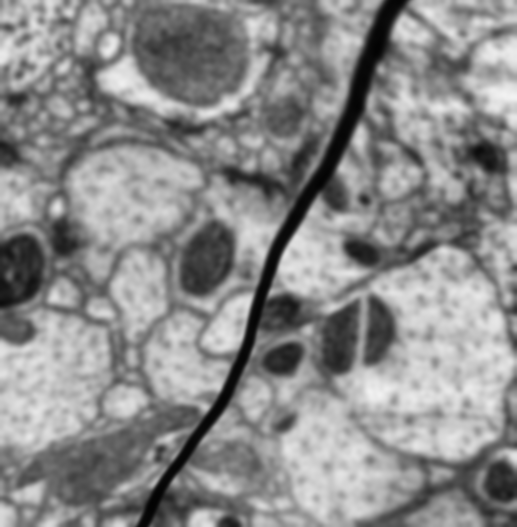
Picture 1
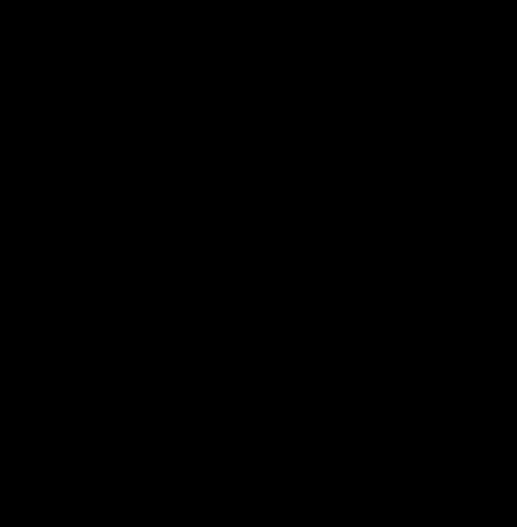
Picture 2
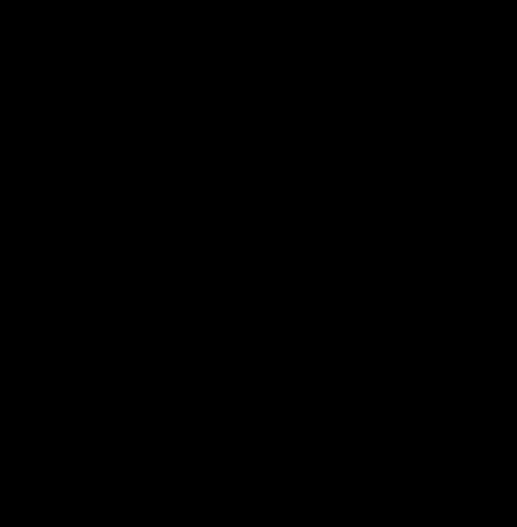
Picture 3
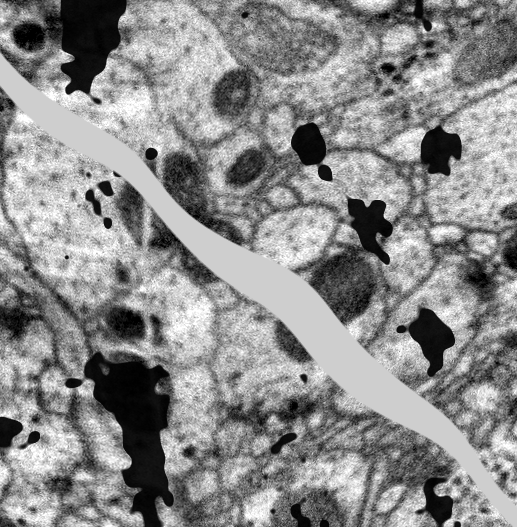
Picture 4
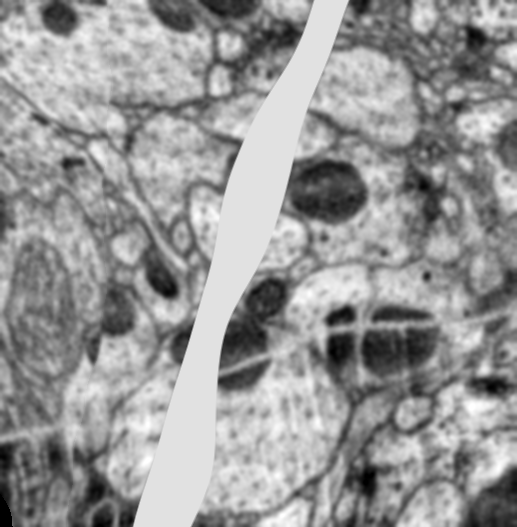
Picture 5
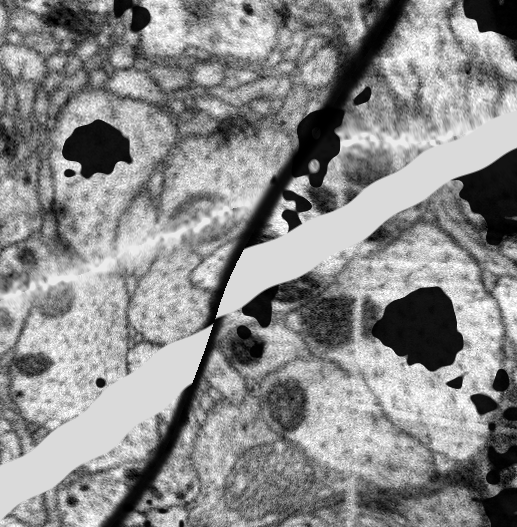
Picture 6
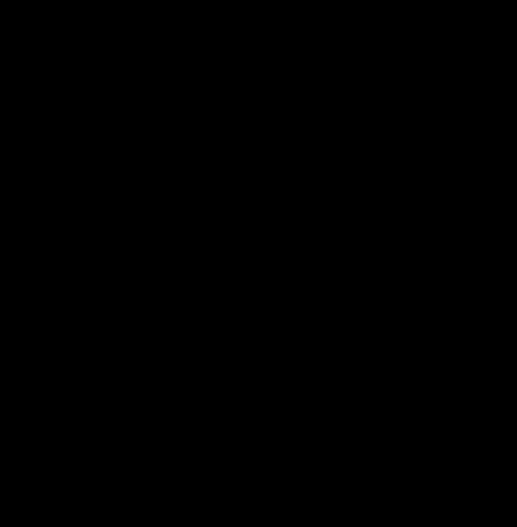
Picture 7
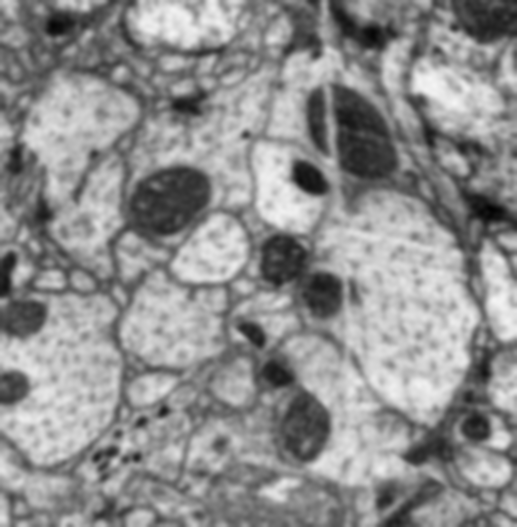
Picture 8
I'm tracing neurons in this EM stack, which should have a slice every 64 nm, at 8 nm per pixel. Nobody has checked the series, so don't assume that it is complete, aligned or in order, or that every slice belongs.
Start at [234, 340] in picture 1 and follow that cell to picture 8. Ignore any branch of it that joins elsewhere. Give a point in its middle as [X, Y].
[219, 249]

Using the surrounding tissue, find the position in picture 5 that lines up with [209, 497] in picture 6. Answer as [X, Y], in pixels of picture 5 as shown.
[36, 221]

